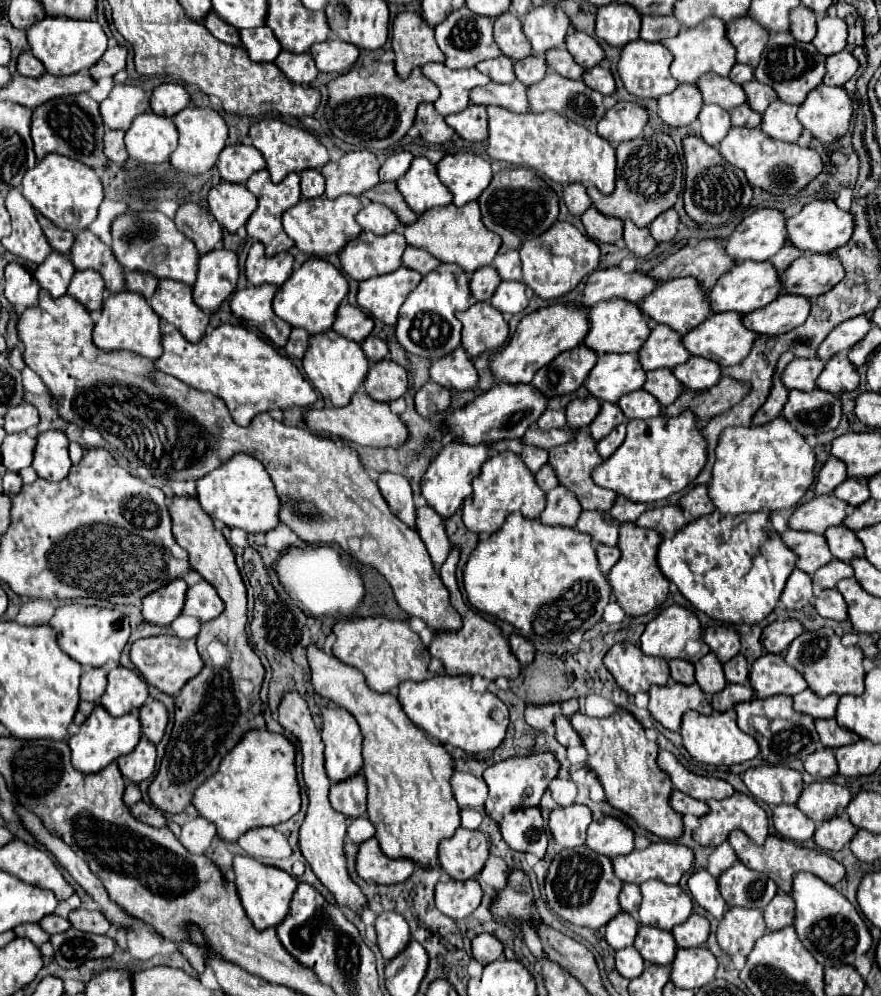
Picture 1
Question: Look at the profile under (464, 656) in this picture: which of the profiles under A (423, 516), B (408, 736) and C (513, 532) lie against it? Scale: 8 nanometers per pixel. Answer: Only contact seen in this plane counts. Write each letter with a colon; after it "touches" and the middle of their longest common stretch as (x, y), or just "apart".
A: touches (445, 557)
B: apart
C: touches (474, 607)

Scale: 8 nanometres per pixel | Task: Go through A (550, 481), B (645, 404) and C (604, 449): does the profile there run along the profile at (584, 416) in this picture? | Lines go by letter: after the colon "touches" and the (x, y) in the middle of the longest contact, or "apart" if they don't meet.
A: apart
B: apart
C: apart

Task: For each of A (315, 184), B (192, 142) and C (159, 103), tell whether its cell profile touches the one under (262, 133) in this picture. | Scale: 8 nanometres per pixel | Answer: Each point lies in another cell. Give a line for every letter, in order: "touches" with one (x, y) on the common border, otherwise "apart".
A: touches (310, 168)
B: apart
C: apart

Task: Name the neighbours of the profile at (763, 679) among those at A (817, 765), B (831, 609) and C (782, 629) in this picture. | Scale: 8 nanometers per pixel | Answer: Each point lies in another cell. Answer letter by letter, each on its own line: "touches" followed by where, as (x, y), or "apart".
A: apart
B: apart
C: touches (776, 653)

